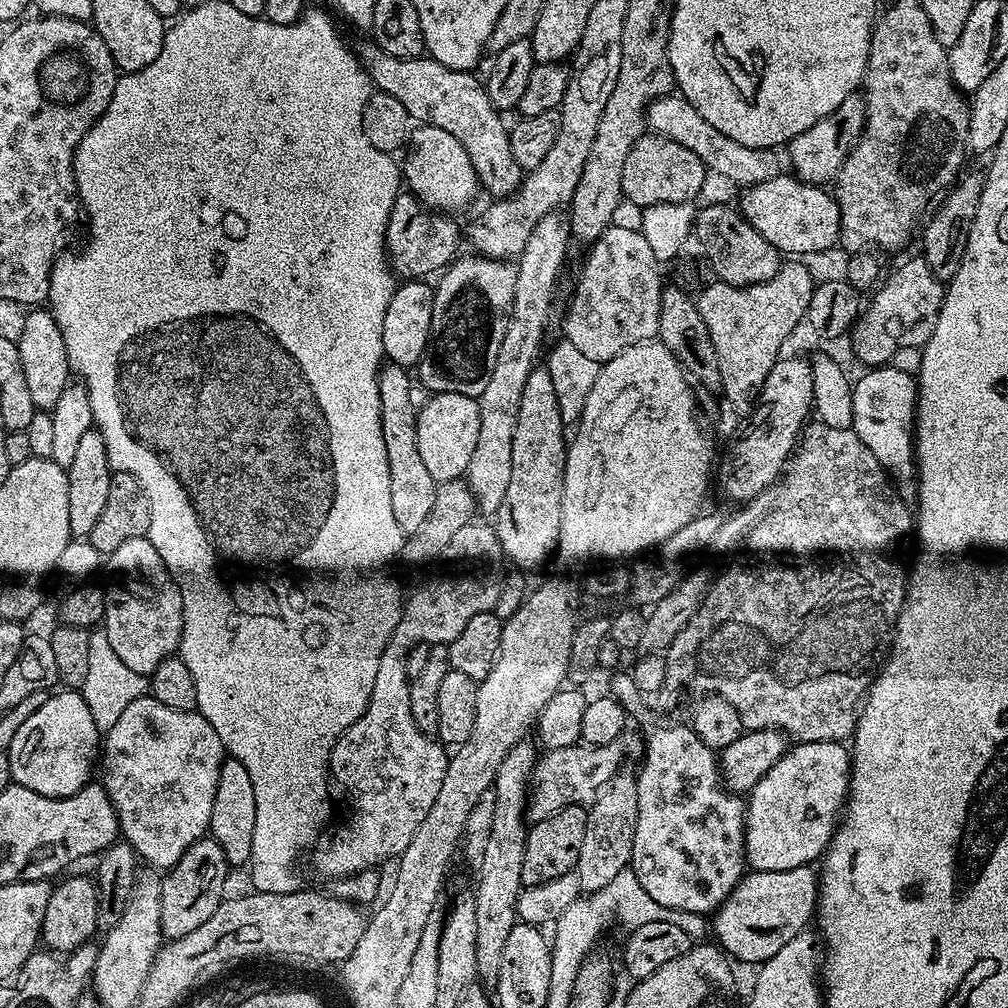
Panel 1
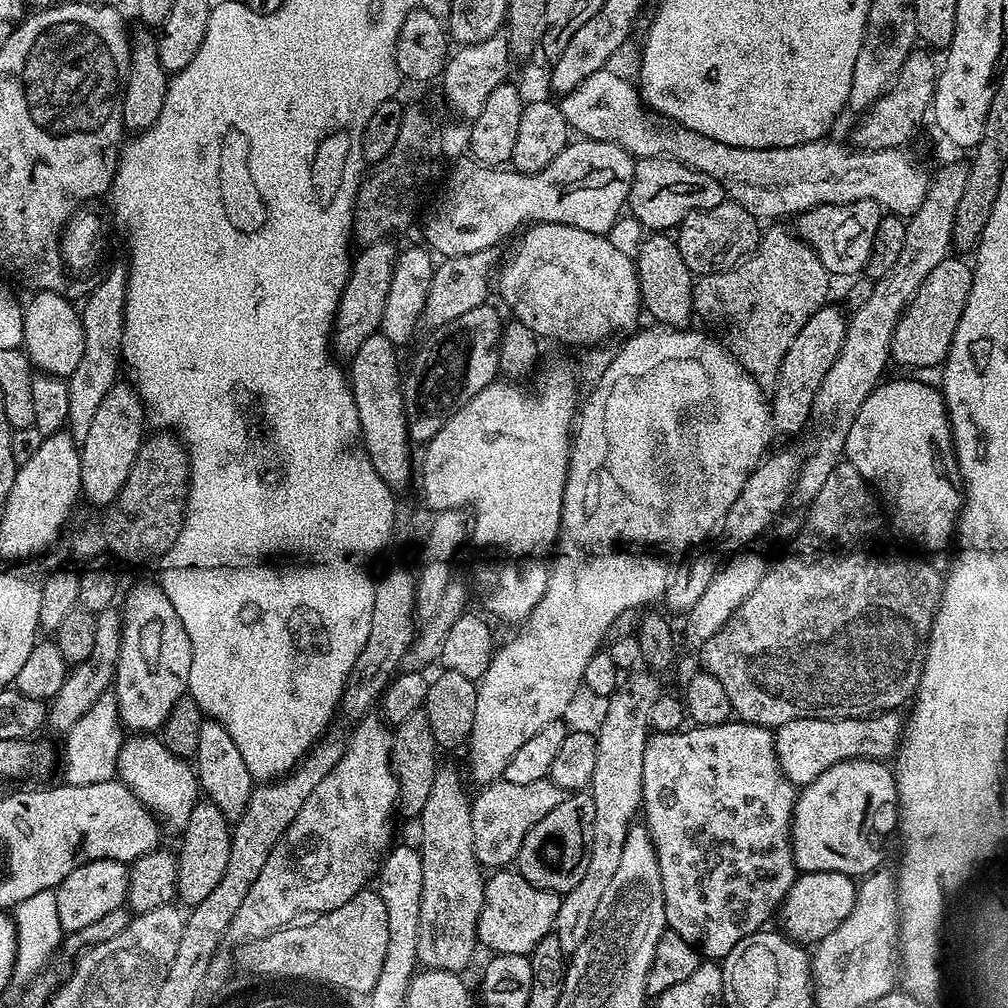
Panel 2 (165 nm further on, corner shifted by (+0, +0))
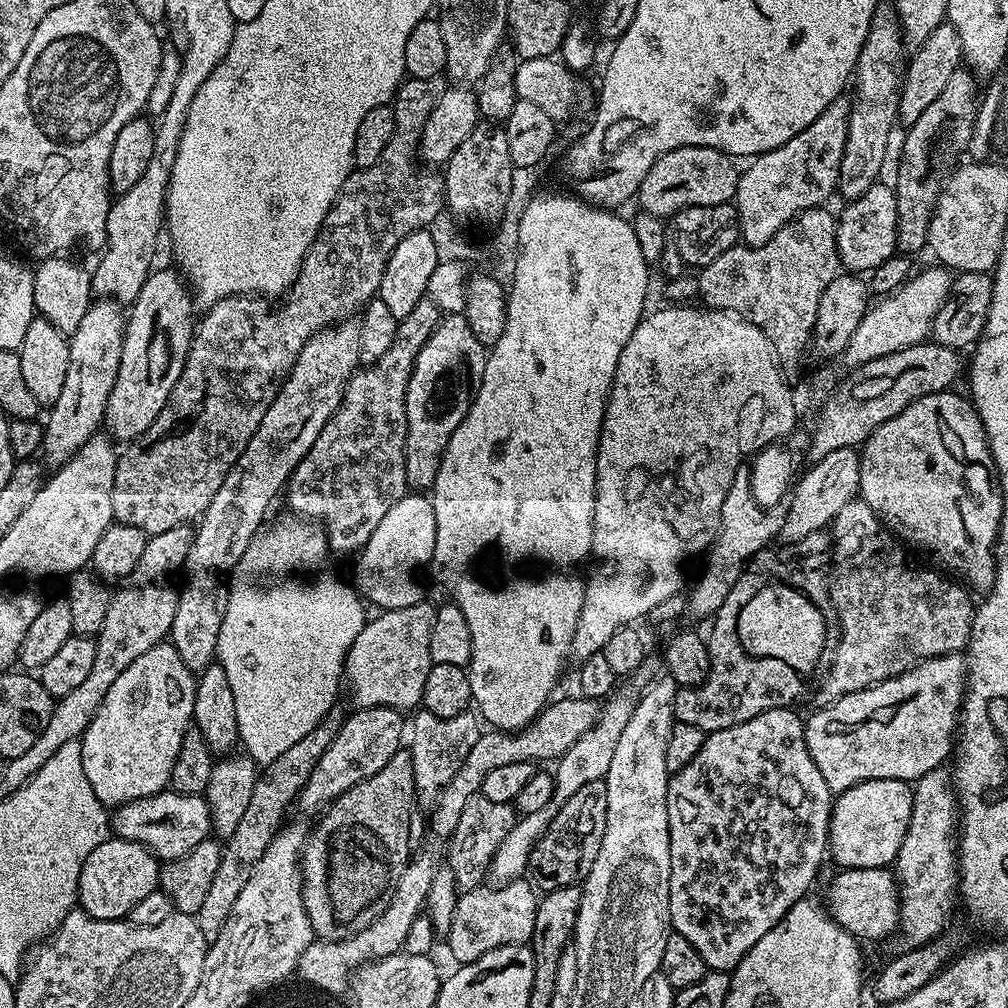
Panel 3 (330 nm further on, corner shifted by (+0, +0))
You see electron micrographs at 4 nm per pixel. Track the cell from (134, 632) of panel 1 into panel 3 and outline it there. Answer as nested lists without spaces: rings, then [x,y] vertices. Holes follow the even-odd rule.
[[[170,642],[155,644],[134,658],[134,662],[130,662],[122,674],[118,674],[114,686],[106,690],[102,706],[98,706],[88,729],[79,739],[82,770],[86,770],[86,778],[101,804],[119,806],[131,800],[153,796],[169,787],[184,731],[190,727],[196,715],[196,682],[197,677],[186,666],[186,662],[178,658],[178,650]]]

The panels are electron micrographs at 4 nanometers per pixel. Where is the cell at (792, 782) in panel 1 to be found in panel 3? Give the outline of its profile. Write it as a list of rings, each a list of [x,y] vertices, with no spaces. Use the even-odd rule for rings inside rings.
[[[868,779],[839,793],[832,806],[828,827],[829,855],[841,869],[889,867],[910,824],[913,785],[902,779]]]

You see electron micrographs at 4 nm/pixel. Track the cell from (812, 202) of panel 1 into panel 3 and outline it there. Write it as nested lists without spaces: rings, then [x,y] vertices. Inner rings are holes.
[[[877,182],[862,194],[862,198],[847,201],[843,205],[844,213],[839,213],[836,226],[836,245],[840,255],[840,263],[849,273],[871,274],[875,268],[882,266],[886,258],[897,255],[896,227],[898,226],[898,206],[896,205],[896,189],[891,183]]]

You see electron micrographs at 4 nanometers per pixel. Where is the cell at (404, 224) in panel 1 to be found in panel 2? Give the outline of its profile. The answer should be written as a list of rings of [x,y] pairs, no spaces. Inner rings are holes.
[[[391,239],[375,240],[372,244],[363,245],[360,253],[355,253],[352,268],[348,271],[348,281],[340,295],[336,318],[332,321],[330,337],[335,351],[340,351],[344,358],[351,358],[358,346],[366,342],[366,338],[380,331],[382,310],[386,310],[386,294],[390,294],[390,282],[394,278],[398,255],[398,248],[392,243]]]

